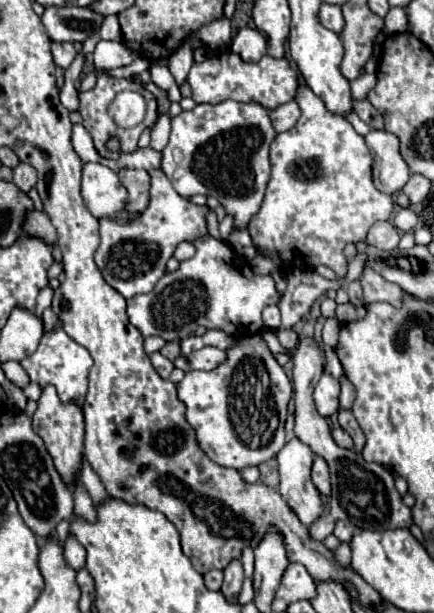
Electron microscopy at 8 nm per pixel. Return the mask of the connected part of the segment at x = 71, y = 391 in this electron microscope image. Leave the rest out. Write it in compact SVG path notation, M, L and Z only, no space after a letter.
M56 322L54 330L44 332L38 350L34 354L26 356L20 364L28 372L32 382L38 382L40 386L44 386L48 382L54 384L62 402L74 400L78 406L84 404L84 396L86 396L86 390L88 390L88 372L92 368L92 356L90 356L90 352L84 346L74 342L62 330L62 322Z

